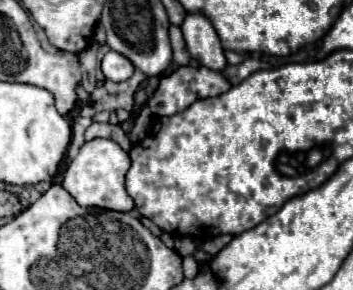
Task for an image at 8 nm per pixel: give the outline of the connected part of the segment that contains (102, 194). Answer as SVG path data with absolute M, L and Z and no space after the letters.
M111 139L87 141L77 157L69 163L63 179L63 187L79 205L93 205L111 211L131 211L133 199L125 189L125 173L131 167L131 157Z

